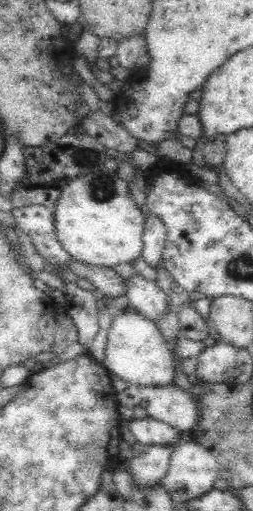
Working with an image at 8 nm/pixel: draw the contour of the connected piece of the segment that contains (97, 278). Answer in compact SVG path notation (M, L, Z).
M72 260L67 267L72 273L75 273L80 279L87 279L100 289L104 296L120 297L125 295L128 280L122 280L118 273L112 268L104 266L93 266L78 260Z

